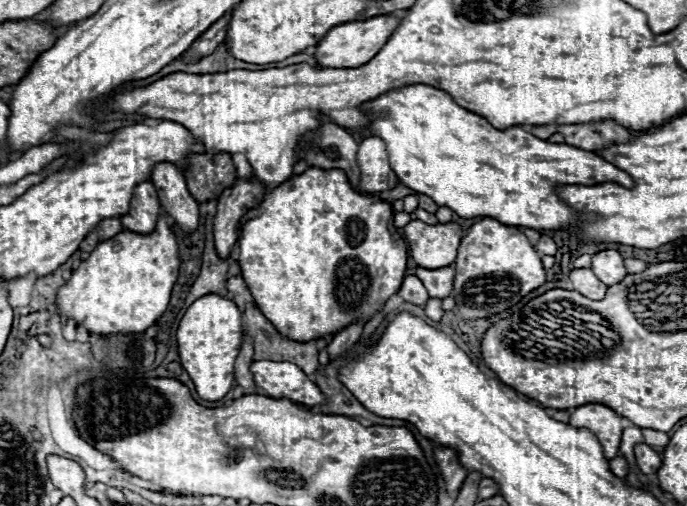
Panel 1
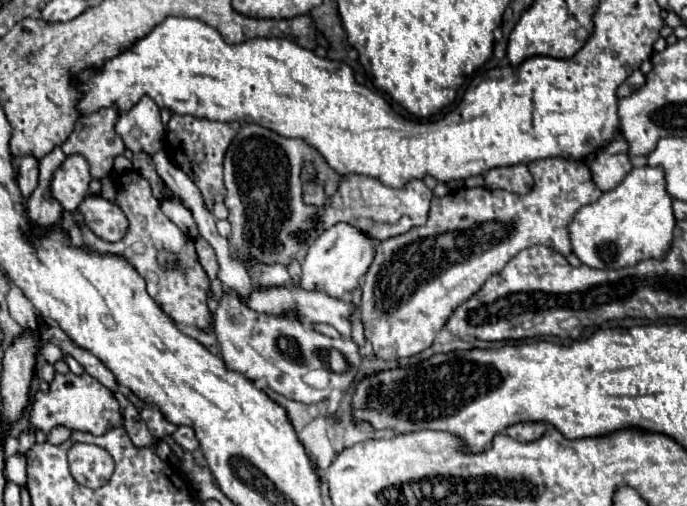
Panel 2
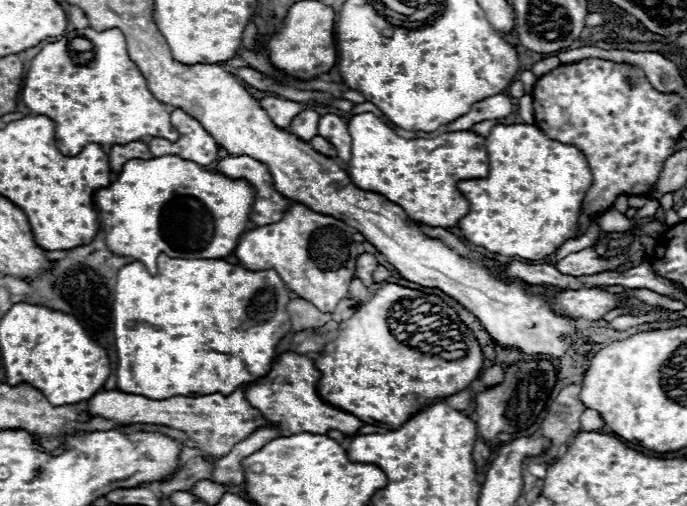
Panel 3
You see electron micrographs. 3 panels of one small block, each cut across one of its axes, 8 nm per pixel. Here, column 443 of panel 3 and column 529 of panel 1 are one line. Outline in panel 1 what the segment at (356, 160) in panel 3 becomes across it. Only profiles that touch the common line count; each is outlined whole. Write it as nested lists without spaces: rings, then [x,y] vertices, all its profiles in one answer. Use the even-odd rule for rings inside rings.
[[[404,86],[362,108],[376,114],[368,132],[386,142],[392,170],[400,182],[430,196],[438,206],[448,206],[460,218],[490,216],[506,226],[566,230],[576,224],[578,214],[558,196],[560,186],[602,182],[634,186],[630,174],[594,152],[540,140],[518,126],[498,130],[486,118],[458,106],[444,90],[432,86]]]

